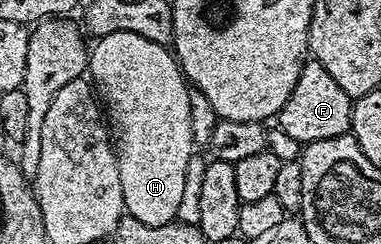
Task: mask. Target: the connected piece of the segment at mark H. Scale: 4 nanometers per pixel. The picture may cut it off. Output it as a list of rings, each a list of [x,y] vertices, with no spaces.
[[[110,33],[99,36],[95,43],[88,57],[87,74],[106,108],[106,119],[114,132],[124,210],[131,218],[142,221],[142,225],[161,227],[176,219],[178,205],[182,205],[186,169],[194,153],[190,129],[189,84],[175,54],[168,47],[146,41],[146,37],[138,37],[138,33]]]

